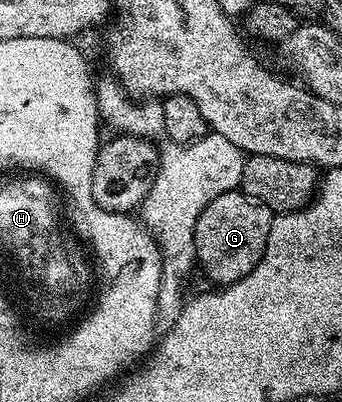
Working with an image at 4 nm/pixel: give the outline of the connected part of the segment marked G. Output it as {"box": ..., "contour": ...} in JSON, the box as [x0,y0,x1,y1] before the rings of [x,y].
{"box":[196,189,274,288],"contour":[[[239,189],[219,194],[200,212],[196,221],[196,262],[204,269],[206,277],[223,288],[242,280],[262,260],[274,212],[261,206]]]}

